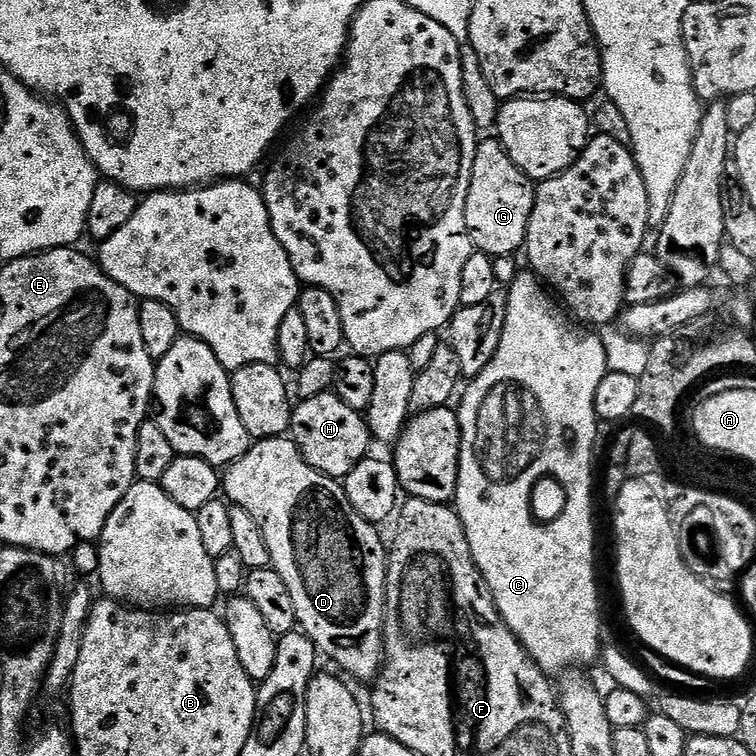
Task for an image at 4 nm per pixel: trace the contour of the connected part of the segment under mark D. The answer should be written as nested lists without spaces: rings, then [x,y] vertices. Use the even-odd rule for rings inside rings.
[[[275,436],[269,440],[255,441],[249,447],[246,455],[238,458],[234,463],[227,465],[226,471],[222,476],[222,492],[235,507],[246,510],[246,514],[250,514],[250,518],[254,518],[254,522],[258,522],[258,526],[266,538],[266,546],[270,546],[271,567],[275,568],[277,574],[282,578],[282,582],[286,582],[286,590],[290,590],[290,598],[294,598],[294,610],[296,611],[296,623],[299,631],[303,632],[305,636],[310,637],[316,643],[317,649],[323,655],[325,652],[341,668],[341,670],[339,669],[341,673],[349,672],[356,680],[375,681],[382,667],[384,638],[381,630],[383,629],[386,615],[386,605],[389,603],[388,552],[386,551],[385,541],[383,544],[380,541],[379,534],[376,533],[379,532],[377,525],[371,524],[366,518],[362,518],[358,514],[358,510],[354,510],[354,506],[350,506],[350,498],[346,498],[344,485],[341,481],[334,480],[331,476],[314,470],[314,466],[310,466],[302,458],[302,454],[293,440],[284,436]]]

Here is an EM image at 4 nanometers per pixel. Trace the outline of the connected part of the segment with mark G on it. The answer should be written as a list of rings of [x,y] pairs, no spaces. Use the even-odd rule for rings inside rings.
[[[481,139],[474,154],[474,170],[470,174],[470,190],[466,194],[466,230],[475,251],[490,257],[512,256],[525,247],[528,223],[534,210],[537,185],[518,166],[500,144],[499,139]]]

